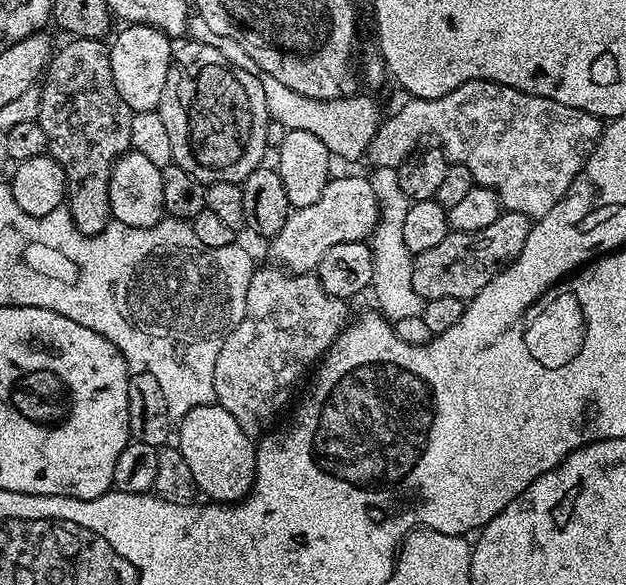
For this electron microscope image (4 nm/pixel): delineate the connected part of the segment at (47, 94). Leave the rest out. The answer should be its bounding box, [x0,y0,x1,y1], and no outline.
[39,38,133,236]

